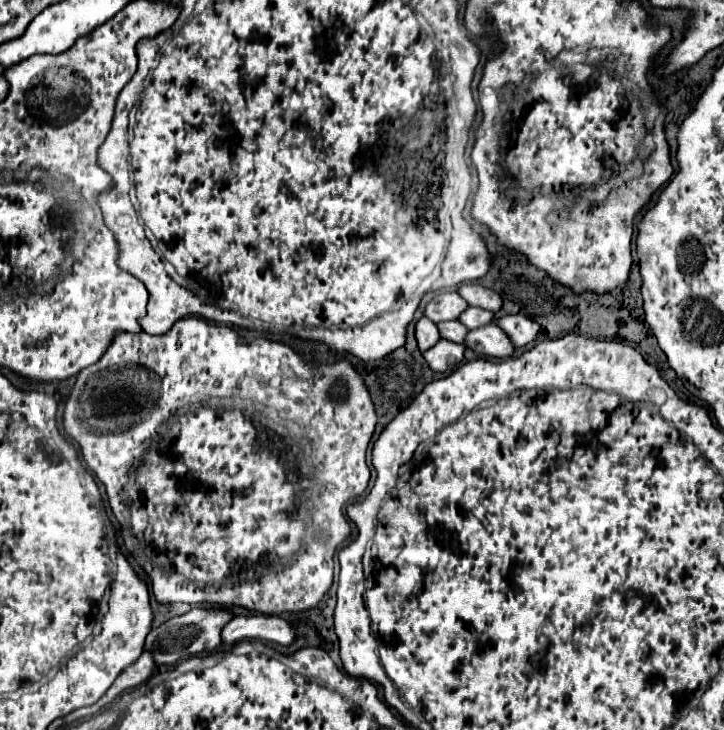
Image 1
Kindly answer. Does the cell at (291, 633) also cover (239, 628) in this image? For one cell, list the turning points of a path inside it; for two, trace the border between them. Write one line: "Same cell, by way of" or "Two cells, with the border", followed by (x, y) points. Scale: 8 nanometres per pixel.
Same cell, by way of (264, 630)

